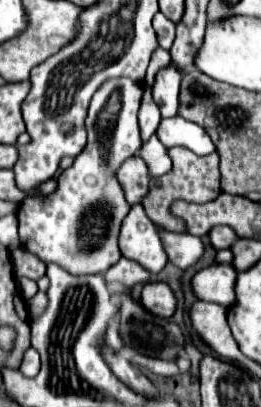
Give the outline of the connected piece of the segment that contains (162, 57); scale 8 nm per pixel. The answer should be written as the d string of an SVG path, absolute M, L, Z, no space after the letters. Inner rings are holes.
M163 48L155 50L155 54L151 56L151 64L149 64L149 68L147 68L147 76L145 76L145 80L147 80L149 88L153 86L153 82L155 82L155 76L157 76L157 72L159 72L159 70L163 70L165 66L169 66L169 64L171 64L169 52L167 52L167 50L163 50Z

